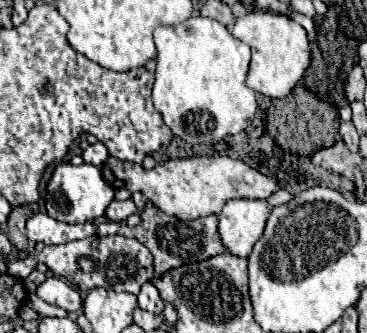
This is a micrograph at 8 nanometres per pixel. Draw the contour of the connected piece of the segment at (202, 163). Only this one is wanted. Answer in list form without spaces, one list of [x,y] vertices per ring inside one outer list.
[[[224,155],[170,159],[166,163],[158,163],[150,171],[142,169],[142,165],[108,157],[108,161],[102,167],[102,173],[112,187],[126,187],[132,193],[140,191],[158,209],[178,217],[180,221],[192,221],[198,217],[208,217],[212,213],[218,215],[228,199],[236,199],[236,197],[266,199],[270,193],[280,189],[274,179],[262,175],[260,171],[248,167],[238,159],[230,159]]]

